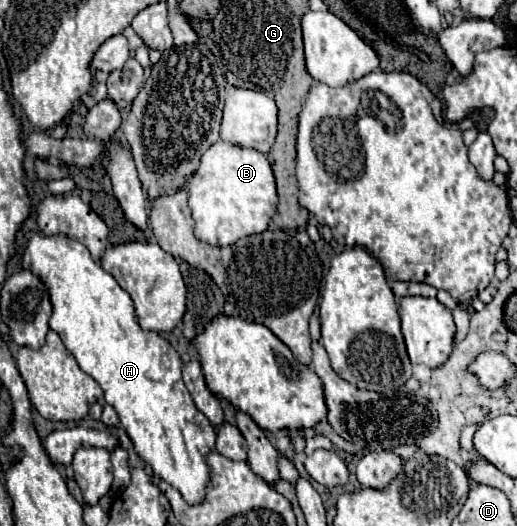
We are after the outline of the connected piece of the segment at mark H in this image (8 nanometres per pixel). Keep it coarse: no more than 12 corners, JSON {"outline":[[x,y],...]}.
{"outline":[[66,234],[20,268],[134,450],[202,502],[216,432],[182,360]]}

